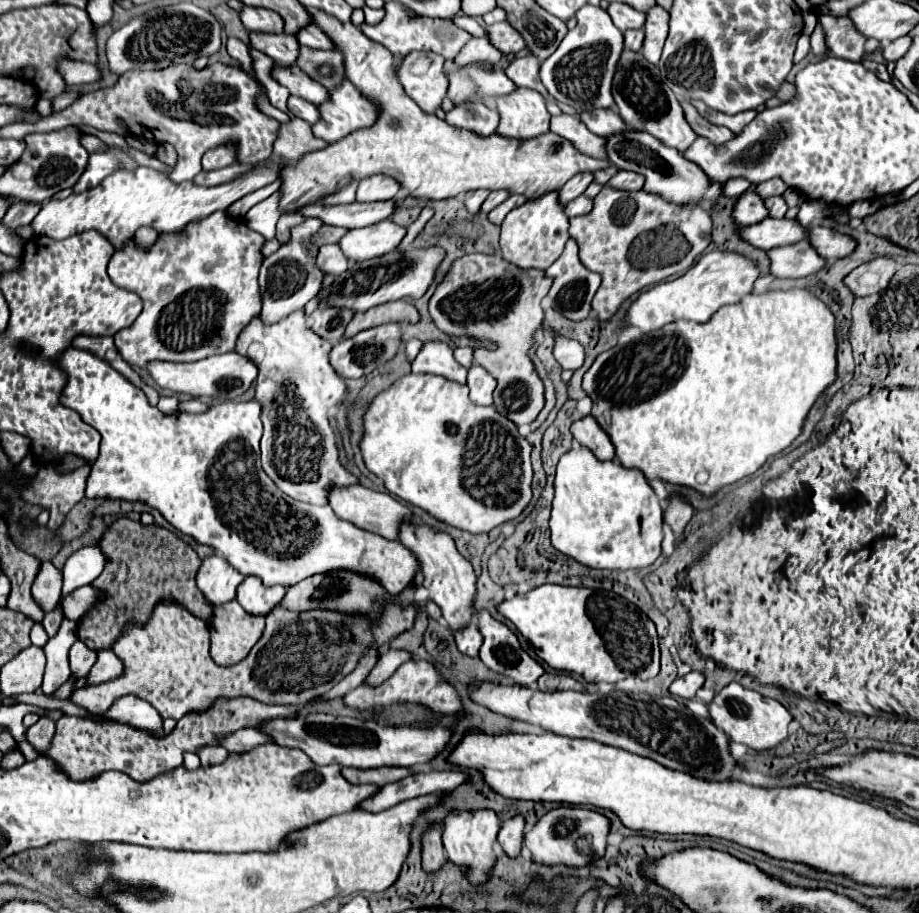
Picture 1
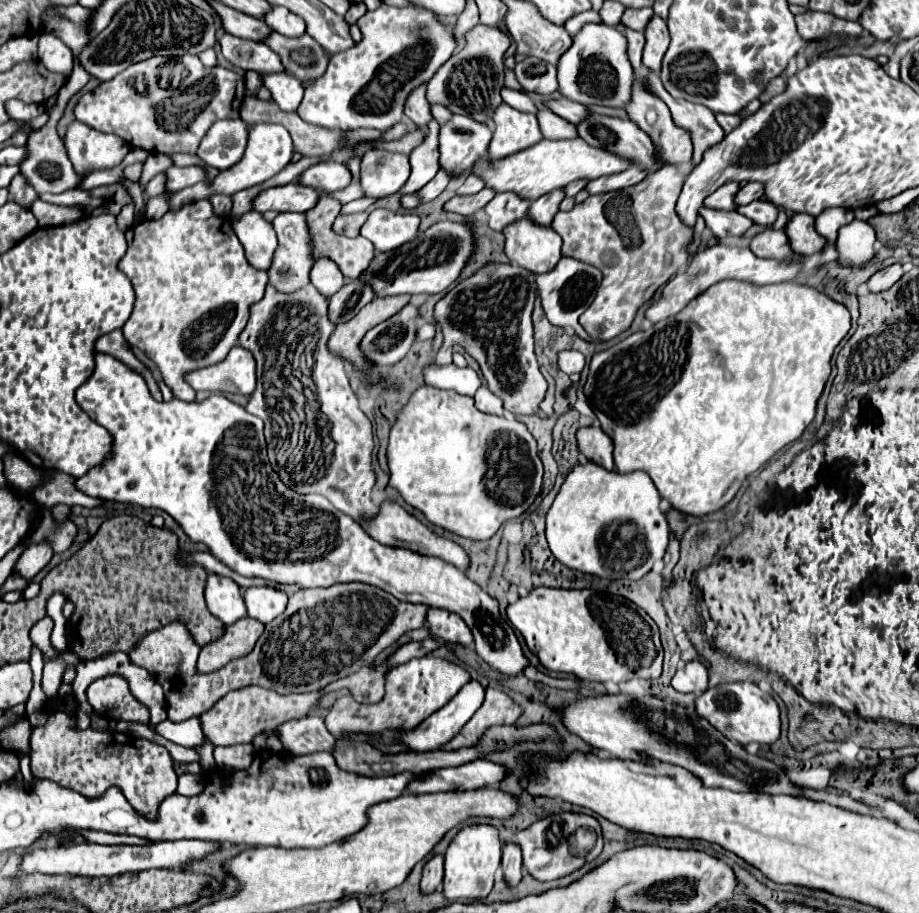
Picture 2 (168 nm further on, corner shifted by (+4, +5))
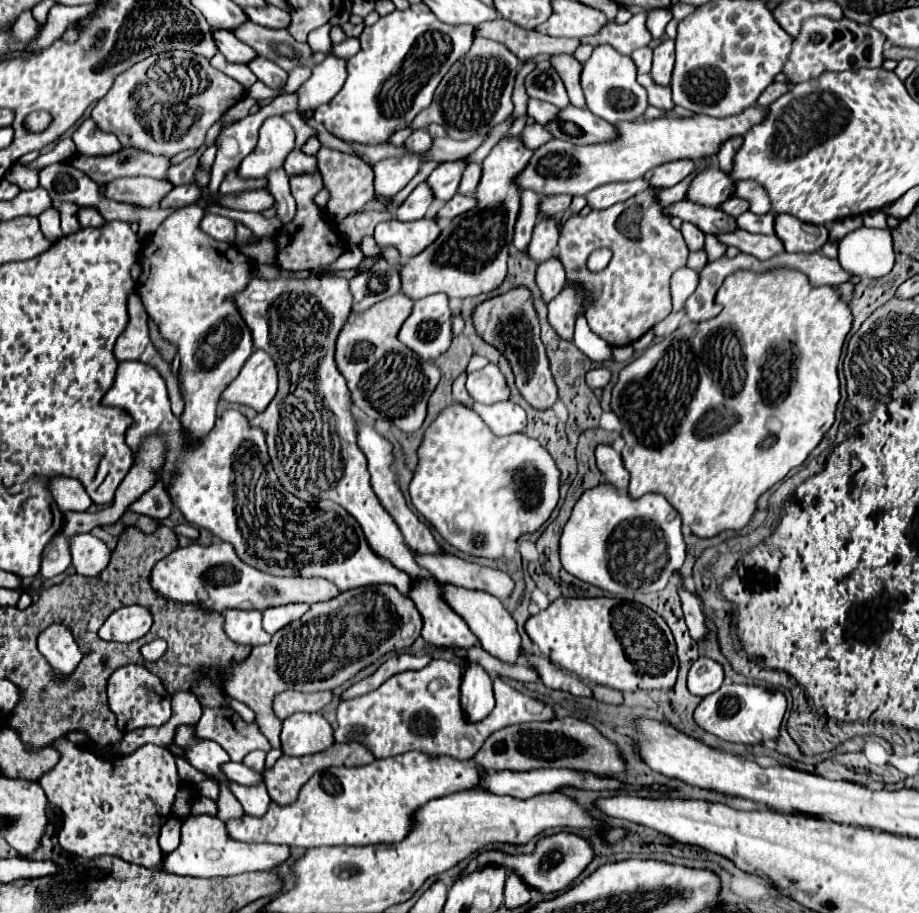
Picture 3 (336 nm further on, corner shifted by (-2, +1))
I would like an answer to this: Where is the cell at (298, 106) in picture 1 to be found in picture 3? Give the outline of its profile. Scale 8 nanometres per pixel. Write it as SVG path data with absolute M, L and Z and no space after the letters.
M256 56L254 60L248 62L248 68L258 76L258 80L262 80L268 88L282 88L286 84L286 78L288 74L276 66L274 62L270 62L268 58L262 58L262 56Z

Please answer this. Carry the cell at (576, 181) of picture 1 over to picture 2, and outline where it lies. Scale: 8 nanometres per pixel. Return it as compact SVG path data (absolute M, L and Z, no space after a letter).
M558 188L558 190L552 190L552 192L540 196L540 200L530 204L530 210L528 210L530 218L536 220L538 224L544 224L544 226L552 224L552 218L558 212L558 206L564 200L564 196L566 196L564 188Z

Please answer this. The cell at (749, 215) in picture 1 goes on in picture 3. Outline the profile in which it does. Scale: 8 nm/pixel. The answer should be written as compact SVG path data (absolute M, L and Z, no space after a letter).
M712 160L692 178L686 198L692 202L700 202L702 206L718 208L718 202L724 202L726 198L730 198L730 194L734 194L734 182Z

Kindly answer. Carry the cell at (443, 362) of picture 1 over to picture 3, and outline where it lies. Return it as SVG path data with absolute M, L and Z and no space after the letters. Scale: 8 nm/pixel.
M488 364L486 368L472 372L466 380L466 388L474 402L480 404L496 404L510 398L506 376L500 372L496 364Z

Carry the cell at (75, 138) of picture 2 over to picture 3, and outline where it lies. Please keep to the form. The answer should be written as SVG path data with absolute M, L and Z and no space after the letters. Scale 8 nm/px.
M90 118L78 126L78 130L72 134L72 140L76 142L78 154L86 154L86 156L110 154L122 148L114 134L102 132Z

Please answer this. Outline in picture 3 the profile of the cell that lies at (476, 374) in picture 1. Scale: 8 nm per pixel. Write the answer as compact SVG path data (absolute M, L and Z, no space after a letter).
M498 402L492 406L474 404L474 410L496 436L524 432L526 428L526 412L512 402Z

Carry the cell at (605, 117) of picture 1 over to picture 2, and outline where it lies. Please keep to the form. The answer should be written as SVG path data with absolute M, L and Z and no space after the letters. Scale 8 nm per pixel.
M566 98L550 100L550 102L548 102L548 108L550 108L554 114L558 114L558 116L562 116L562 118L574 122L574 124L580 124L580 122L588 120L588 116L592 114L592 112L588 110L588 106L578 104L578 102L572 102L572 100L566 100Z

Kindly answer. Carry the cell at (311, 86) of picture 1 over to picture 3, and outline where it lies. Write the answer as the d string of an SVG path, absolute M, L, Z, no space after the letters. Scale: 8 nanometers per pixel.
M212 30L212 34L214 34L214 42L216 42L218 50L230 62L248 64L250 58L256 56L256 52L250 46L246 46L244 42L240 42L232 32L228 32L228 30Z

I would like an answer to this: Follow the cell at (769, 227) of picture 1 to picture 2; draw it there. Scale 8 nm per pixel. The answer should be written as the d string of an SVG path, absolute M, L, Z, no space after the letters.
M700 208L700 214L704 216L708 228L714 232L716 238L728 238L728 236L744 236L748 228L752 228L752 220L746 218L740 212L722 212L722 210L712 210L712 208Z

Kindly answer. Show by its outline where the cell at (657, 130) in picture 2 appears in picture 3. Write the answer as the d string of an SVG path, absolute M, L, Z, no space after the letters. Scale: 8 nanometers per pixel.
M670 162L666 166L658 166L658 168L650 170L650 172L646 172L644 180L648 182L650 188L662 190L662 188L670 188L670 186L678 184L692 170L694 170L694 162Z

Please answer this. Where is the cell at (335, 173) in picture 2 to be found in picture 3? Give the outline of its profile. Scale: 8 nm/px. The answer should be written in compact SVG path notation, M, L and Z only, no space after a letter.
M294 148L294 150L286 156L282 168L286 170L288 176L306 174L306 172L316 172L316 170L318 170L318 168L316 168L316 162L314 162L314 156L308 156L308 154L304 154L302 150L298 150L298 148Z

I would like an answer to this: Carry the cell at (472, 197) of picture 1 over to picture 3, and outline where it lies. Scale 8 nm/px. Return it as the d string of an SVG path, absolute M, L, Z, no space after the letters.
M468 164L462 172L462 178L460 178L460 186L458 186L458 192L460 194L474 194L474 186L478 186L478 178L480 178L480 164Z

